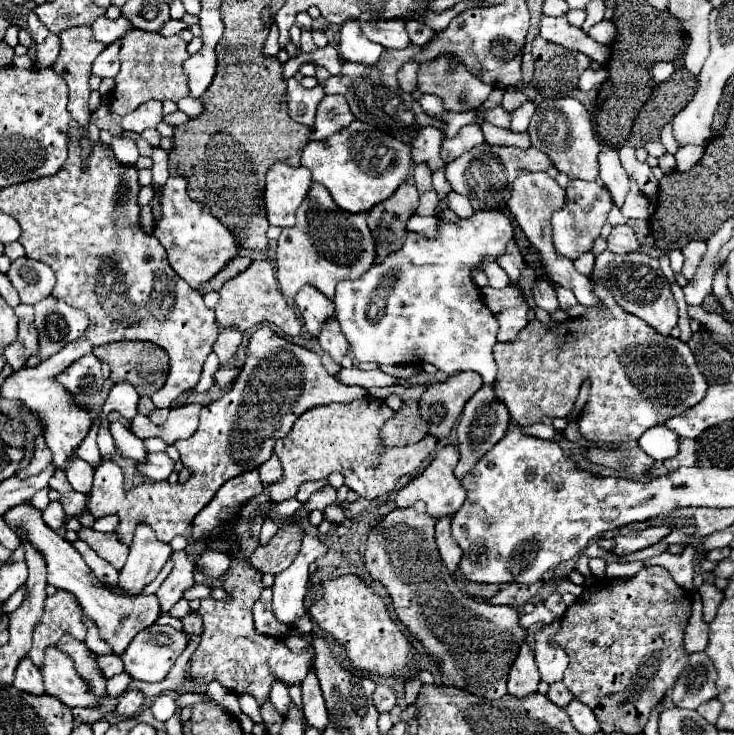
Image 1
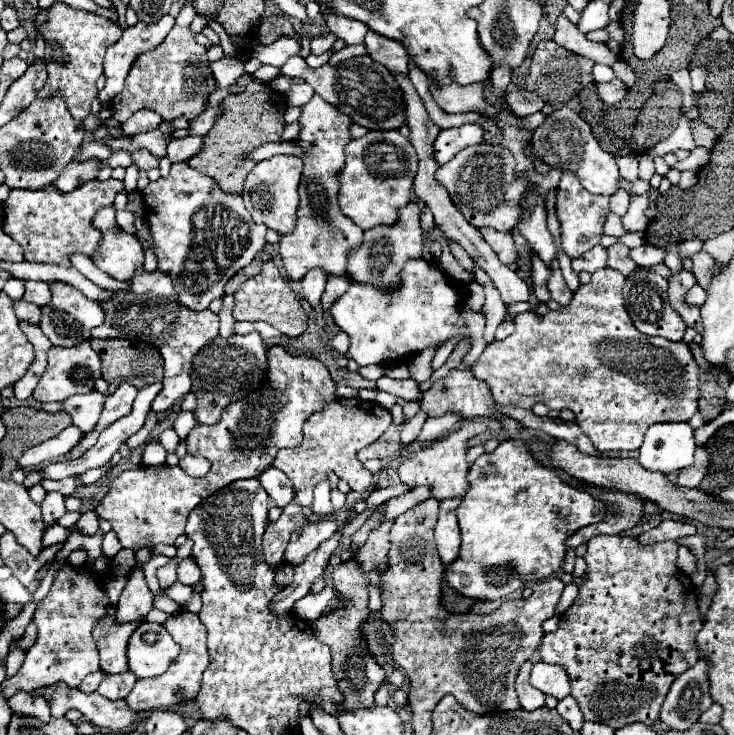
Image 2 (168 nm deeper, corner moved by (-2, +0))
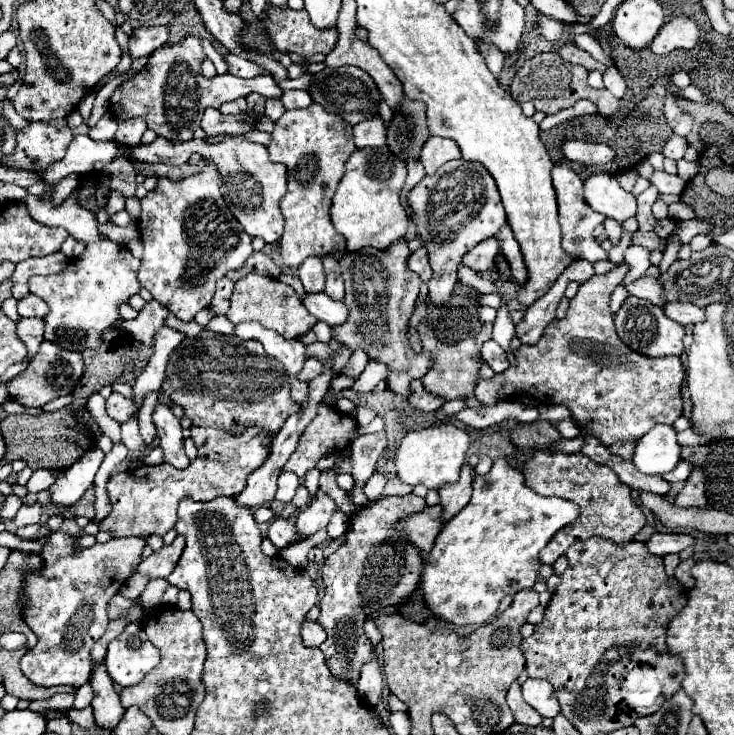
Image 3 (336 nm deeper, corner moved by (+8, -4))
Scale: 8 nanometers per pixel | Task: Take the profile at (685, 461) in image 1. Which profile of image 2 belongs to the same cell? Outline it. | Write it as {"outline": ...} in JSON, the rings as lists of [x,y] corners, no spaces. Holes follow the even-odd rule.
{"outline":[[[698,446],[696,452],[694,452],[694,464],[680,470],[678,484],[688,486],[688,488],[698,488],[698,484],[702,482],[706,470],[708,470],[708,454],[706,454],[706,450],[702,446]]]}

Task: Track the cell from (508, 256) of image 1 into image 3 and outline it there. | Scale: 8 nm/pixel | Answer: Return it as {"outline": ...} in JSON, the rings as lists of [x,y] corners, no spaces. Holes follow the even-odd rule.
{"outline":[[[486,238],[484,242],[480,242],[478,246],[474,246],[466,256],[464,256],[464,264],[474,270],[474,272],[484,272],[494,268],[494,258],[498,254],[498,240],[496,238]]]}

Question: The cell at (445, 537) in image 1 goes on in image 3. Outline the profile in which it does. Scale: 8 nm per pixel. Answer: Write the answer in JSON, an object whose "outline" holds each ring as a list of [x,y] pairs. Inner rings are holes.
{"outline":[[[464,464],[460,480],[452,482],[450,486],[442,486],[442,490],[438,490],[442,498],[440,504],[444,506],[444,522],[450,520],[468,504],[472,494],[472,480],[474,480],[474,468],[470,464]]]}

